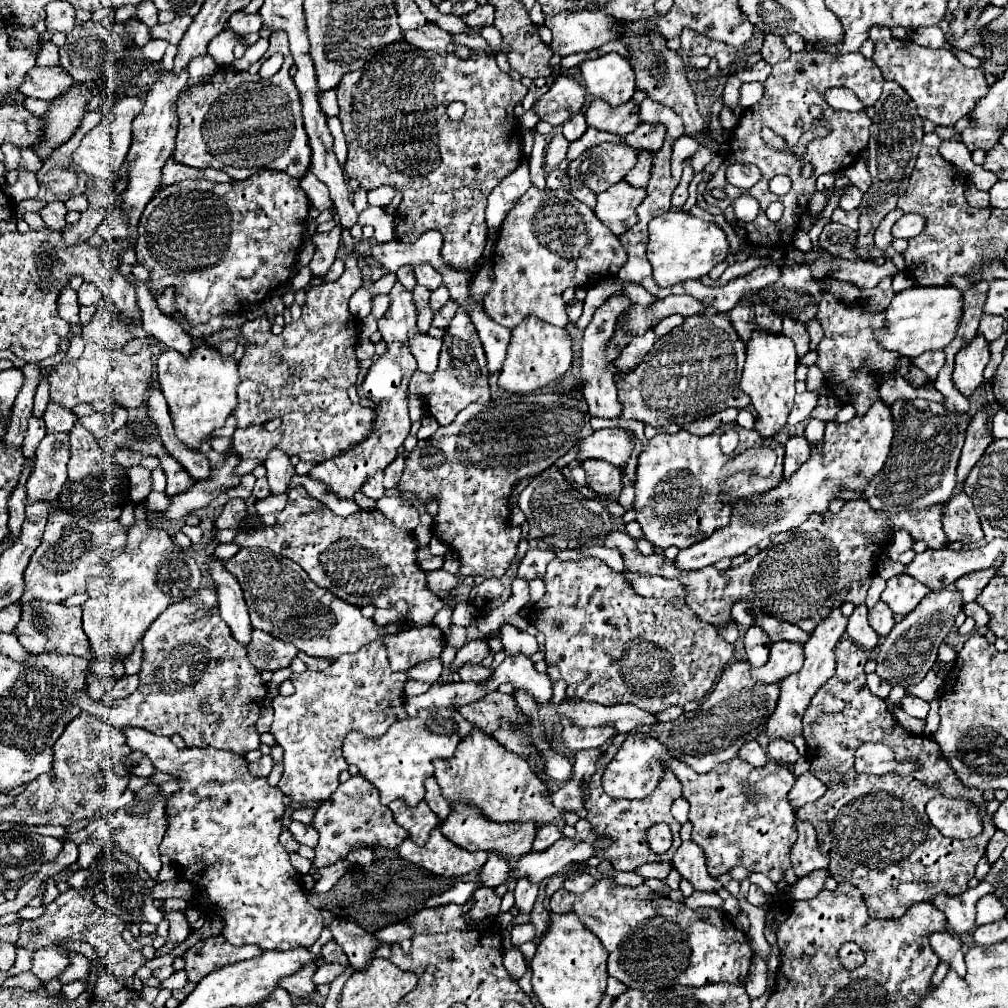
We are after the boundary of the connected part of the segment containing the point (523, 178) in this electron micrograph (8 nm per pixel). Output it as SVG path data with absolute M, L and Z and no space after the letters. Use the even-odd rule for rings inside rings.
M522 160L518 170L510 172L510 176L506 180L502 180L502 184L498 184L496 190L488 198L486 224L488 224L490 232L500 228L500 224L506 218L506 214L510 212L510 208L518 204L518 200L526 194L526 190L530 186L532 186L532 182L530 182L530 172L528 172L528 160Z

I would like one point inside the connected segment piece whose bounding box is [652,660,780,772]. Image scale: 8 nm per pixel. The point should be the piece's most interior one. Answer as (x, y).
(737, 711)

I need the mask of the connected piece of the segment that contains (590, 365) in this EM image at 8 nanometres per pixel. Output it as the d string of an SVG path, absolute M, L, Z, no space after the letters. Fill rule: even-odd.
M616 294L612 298L608 298L606 304L602 304L592 322L588 324L586 332L584 332L584 338L582 338L582 368L580 368L580 374L582 374L582 382L584 382L584 398L588 402L588 408L590 408L590 416L594 418L610 418L610 420L620 420L620 414L622 414L622 404L618 402L618 396L616 396L616 384L614 384L614 376L610 372L606 372L606 342L610 340L610 334L614 332L614 324L618 320L620 314L624 314L628 310L632 302L624 296L624 294Z

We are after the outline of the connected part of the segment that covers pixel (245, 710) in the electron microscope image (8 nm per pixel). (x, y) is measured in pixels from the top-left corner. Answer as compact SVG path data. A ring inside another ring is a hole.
M216 588L196 590L194 596L184 598L182 602L170 604L150 626L142 638L144 660L140 670L140 686L134 694L114 704L94 702L88 698L86 690L78 694L80 710L94 714L112 726L126 728L144 728L158 736L180 734L186 746L214 746L220 750L234 750L246 754L260 746L260 734L256 730L256 720L260 716L260 702L266 696L266 682L262 684L262 672L248 662L248 652L242 644L234 642L230 628L220 618Z

